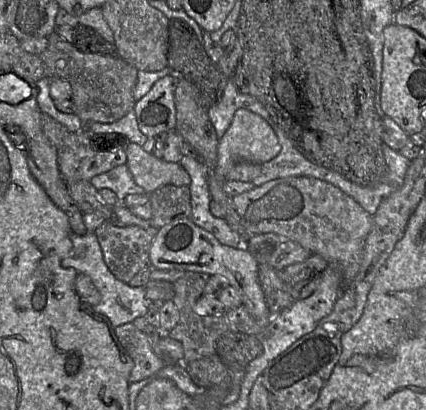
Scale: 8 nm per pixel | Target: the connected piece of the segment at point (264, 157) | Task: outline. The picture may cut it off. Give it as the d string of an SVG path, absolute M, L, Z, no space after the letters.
M238 109L234 114L230 127L219 140L216 172L220 177L226 178L235 164L250 162L262 165L276 157L280 150L279 140L264 118L248 109Z

